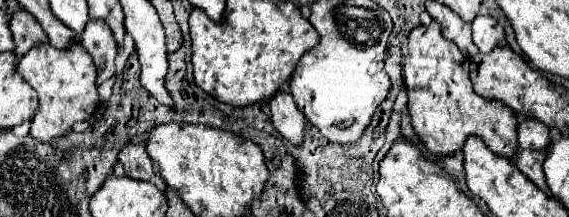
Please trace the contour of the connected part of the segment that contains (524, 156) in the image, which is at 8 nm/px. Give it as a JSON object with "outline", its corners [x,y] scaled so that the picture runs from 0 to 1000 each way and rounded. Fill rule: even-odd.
{"outline":[[[910,691],[907,710],[907,774],[924,802],[953,885],[960,885],[967,903],[967,876],[960,866],[960,829],[956,829],[956,793],[953,793],[953,756],[960,737],[960,710],[956,700],[946,700],[946,691]]]}

